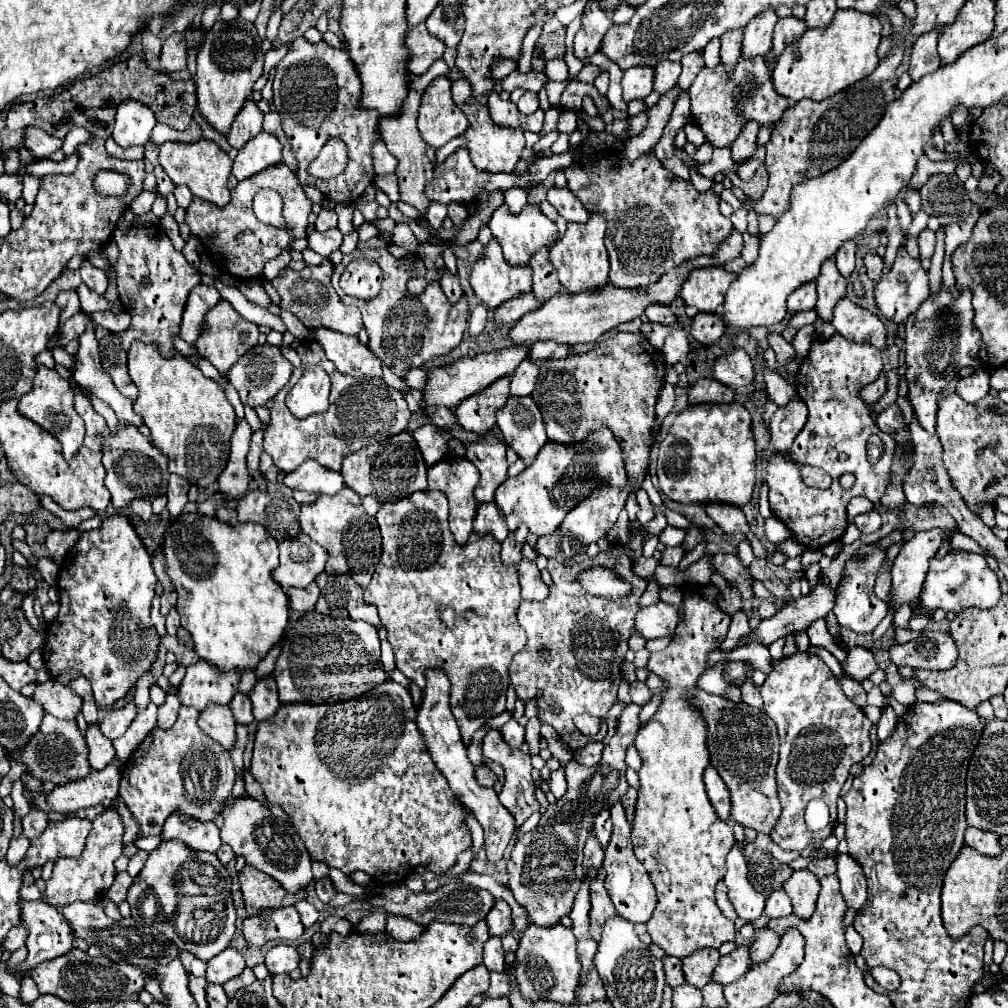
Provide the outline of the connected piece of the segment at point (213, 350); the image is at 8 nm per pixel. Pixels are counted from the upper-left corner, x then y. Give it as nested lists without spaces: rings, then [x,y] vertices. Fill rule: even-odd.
[[[221,298],[207,314],[205,314],[205,322],[201,326],[201,334],[195,340],[195,348],[201,352],[203,358],[207,358],[221,374],[227,372],[227,368],[231,364],[235,364],[235,360],[239,360],[239,356],[243,356],[243,352],[247,352],[251,346],[257,344],[259,338],[259,326],[253,322],[243,320],[235,308]]]

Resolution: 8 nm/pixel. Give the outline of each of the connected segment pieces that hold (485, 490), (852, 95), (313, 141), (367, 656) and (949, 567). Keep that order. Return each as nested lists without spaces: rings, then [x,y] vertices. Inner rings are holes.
[[[487,434],[479,442],[467,442],[465,444],[467,458],[477,466],[481,472],[481,480],[475,488],[475,498],[477,502],[491,502],[495,488],[503,484],[507,478],[507,460],[505,460],[505,450],[507,446],[499,442],[495,436]]]
[[[905,46],[893,48],[883,58],[883,62],[879,62],[873,74],[855,82],[851,88],[845,88],[843,92],[837,92],[821,102],[803,98],[795,106],[787,108],[787,112],[775,126],[771,140],[765,146],[765,168],[769,174],[769,186],[755,206],[759,214],[771,214],[775,218],[781,216],[789,208],[789,194],[795,184],[803,182],[805,178],[821,176],[823,172],[829,172],[831,168],[841,164],[877,126],[887,102],[895,100],[895,70],[901,64],[903,50]]]
[[[297,38],[289,44],[289,52],[283,56],[283,60],[277,64],[275,68],[275,78],[273,78],[273,106],[275,110],[281,114],[283,120],[283,130],[291,142],[291,148],[295,152],[297,158],[297,178],[301,184],[309,184],[319,188],[329,200],[333,202],[345,202],[351,204],[355,202],[365,188],[373,182],[373,156],[371,150],[373,146],[381,140],[381,132],[377,126],[377,118],[379,114],[375,110],[367,110],[361,108],[361,80],[359,80],[359,72],[350,59],[349,50],[347,48],[333,48],[327,42],[317,42],[311,44],[305,38]],[[329,136],[341,136],[349,148],[349,164],[345,168],[343,174],[335,176],[333,180],[313,180],[307,174],[307,166],[311,160],[317,158],[321,146],[325,144],[325,140]]]
[[[307,612],[303,618],[287,626],[283,636],[283,650],[273,670],[281,704],[309,702],[309,704],[335,704],[351,700],[369,692],[387,680],[381,664],[377,628],[347,618],[327,618],[317,612]]]
[[[949,550],[945,556],[935,556],[929,560],[927,578],[921,590],[921,608],[925,610],[945,610],[945,612],[959,612],[967,606],[977,608],[993,608],[1001,598],[1001,588],[997,574],[987,566],[985,558],[975,552],[965,550]]]

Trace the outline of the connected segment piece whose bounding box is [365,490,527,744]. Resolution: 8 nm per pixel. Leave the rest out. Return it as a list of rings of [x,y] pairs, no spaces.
[[[441,490],[413,492],[397,502],[381,504],[375,516],[381,536],[383,552],[375,568],[373,580],[365,590],[365,600],[377,606],[381,624],[387,628],[387,640],[393,646],[397,668],[419,688],[425,688],[425,668],[443,666],[451,680],[451,710],[461,728],[463,742],[469,744],[475,730],[495,714],[505,710],[505,696],[509,686],[507,668],[513,654],[525,648],[527,636],[517,624],[519,572],[515,566],[501,562],[501,544],[491,534],[469,536],[467,544],[457,544],[449,532],[447,498]]]

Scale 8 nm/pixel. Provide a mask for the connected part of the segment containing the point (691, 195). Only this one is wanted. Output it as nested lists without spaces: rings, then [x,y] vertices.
[[[607,150],[601,152],[599,158],[575,162],[565,170],[565,176],[567,188],[583,202],[587,212],[607,214],[605,246],[611,262],[609,282],[619,288],[639,288],[645,284],[653,284],[665,272],[677,268],[687,258],[713,254],[719,242],[723,242],[723,238],[733,230],[731,220],[719,212],[721,198],[713,190],[695,190],[691,182],[685,182],[671,170],[667,170],[653,152],[641,154],[637,160],[629,160],[619,150]]]

